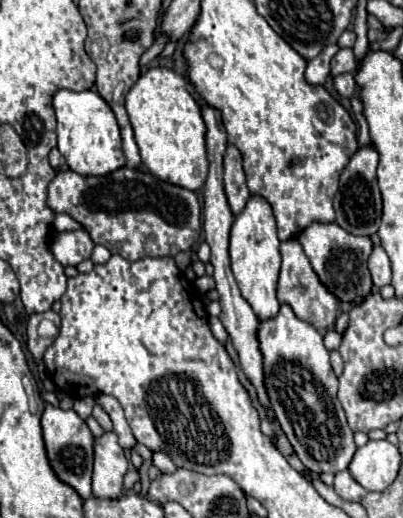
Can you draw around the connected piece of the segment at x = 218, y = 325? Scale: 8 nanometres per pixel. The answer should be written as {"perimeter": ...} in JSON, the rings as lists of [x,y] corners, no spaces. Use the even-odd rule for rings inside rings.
{"perimeter":[[[209,317],[209,327],[212,334],[217,338],[220,342],[226,345],[228,340],[228,333],[225,330],[222,322],[218,317]]]}

